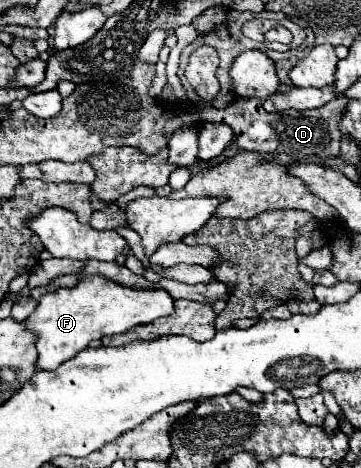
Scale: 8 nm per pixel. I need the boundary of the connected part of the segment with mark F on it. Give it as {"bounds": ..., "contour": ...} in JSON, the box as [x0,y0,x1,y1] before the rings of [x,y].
{"bounds":[24,276,174,370],"contour":[[[80,276],[78,286],[60,288],[44,294],[38,308],[24,322],[32,332],[38,334],[38,370],[56,370],[62,362],[74,358],[78,352],[88,348],[92,340],[102,336],[122,334],[138,324],[150,324],[156,318],[170,316],[174,312],[174,300],[166,290],[160,288],[126,288],[118,282],[94,276]]]}

